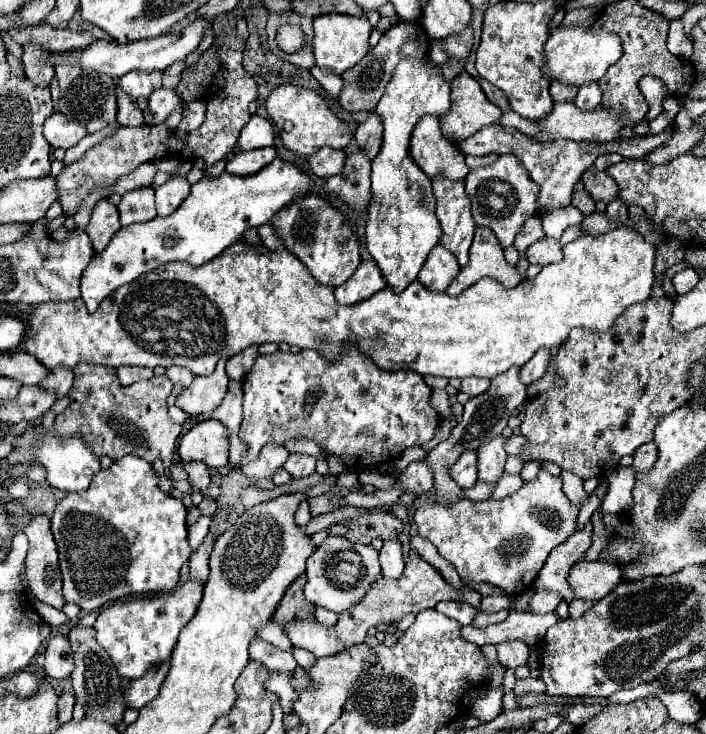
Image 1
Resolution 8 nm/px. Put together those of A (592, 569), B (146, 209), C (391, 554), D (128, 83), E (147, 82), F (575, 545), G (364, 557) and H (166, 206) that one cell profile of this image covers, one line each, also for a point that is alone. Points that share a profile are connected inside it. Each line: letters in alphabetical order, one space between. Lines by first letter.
A
B
C
D E
F
G
H

